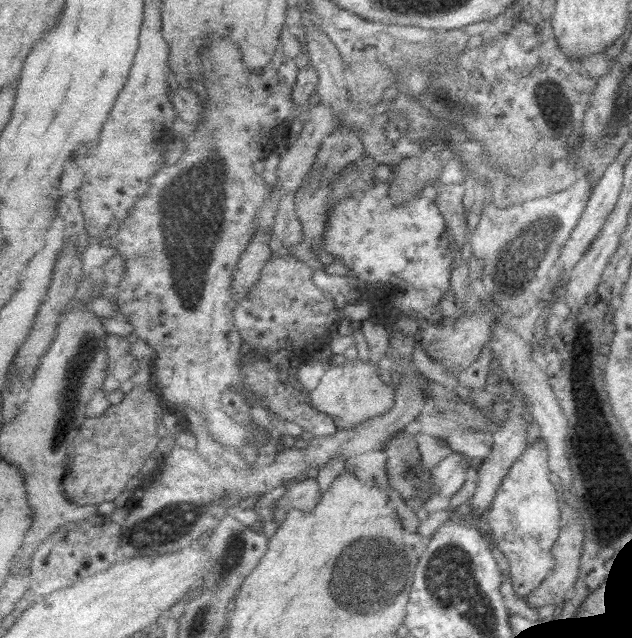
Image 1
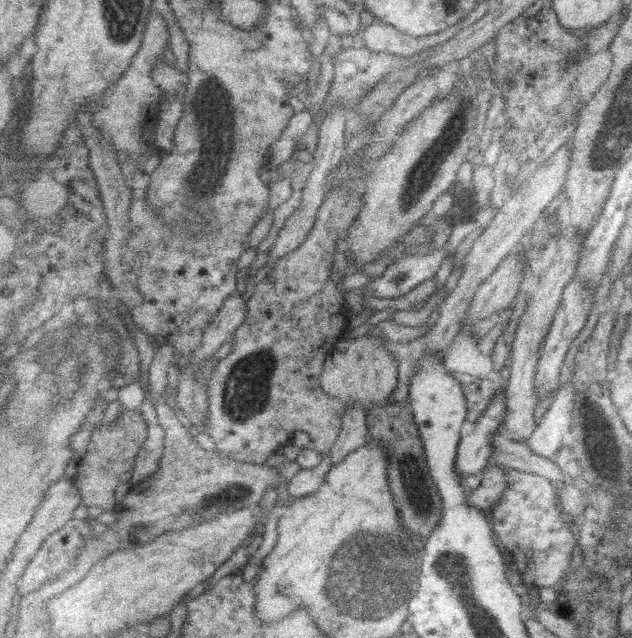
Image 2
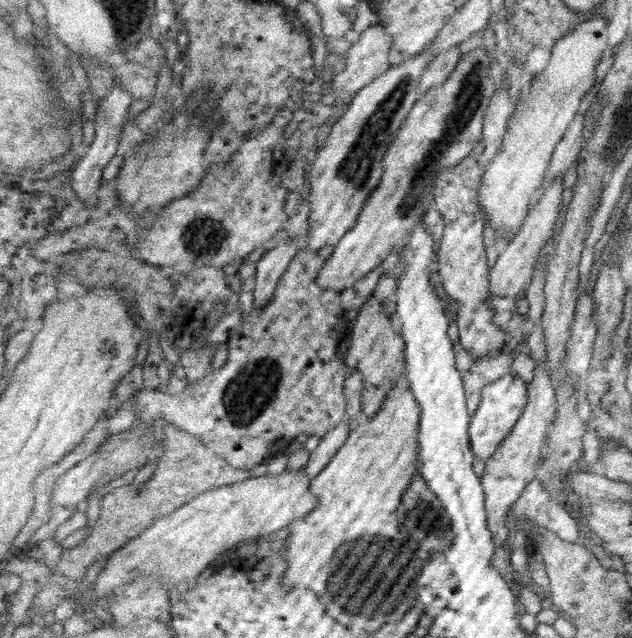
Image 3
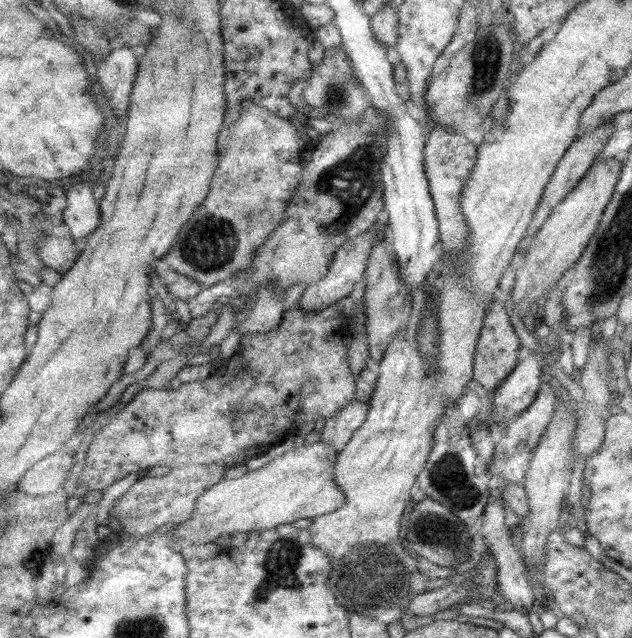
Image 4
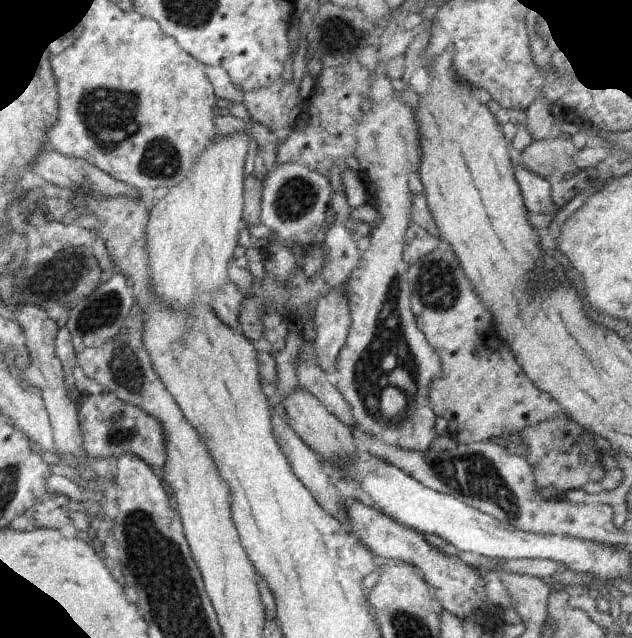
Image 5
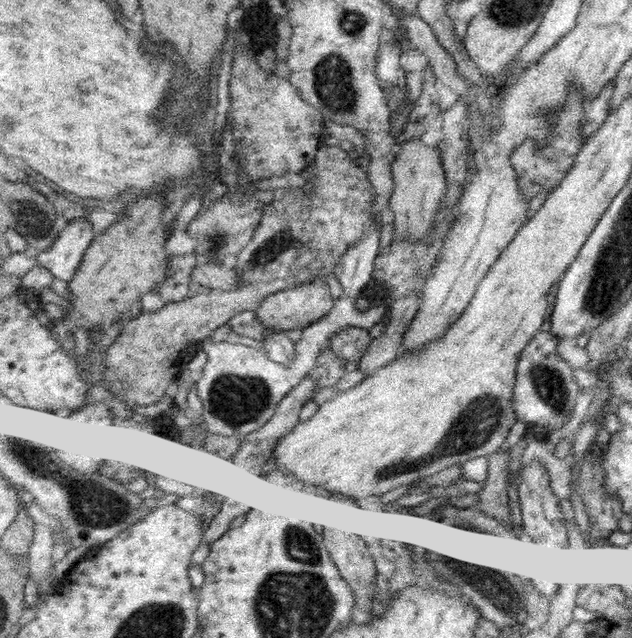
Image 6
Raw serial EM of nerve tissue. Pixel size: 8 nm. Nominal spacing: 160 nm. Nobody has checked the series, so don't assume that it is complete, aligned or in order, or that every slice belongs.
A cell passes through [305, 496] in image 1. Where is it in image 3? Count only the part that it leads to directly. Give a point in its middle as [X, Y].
[320, 458]

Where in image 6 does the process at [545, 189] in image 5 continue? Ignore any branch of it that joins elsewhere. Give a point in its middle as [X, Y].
[66, 256]

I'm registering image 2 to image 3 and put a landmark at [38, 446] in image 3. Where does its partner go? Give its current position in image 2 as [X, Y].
[38, 446]

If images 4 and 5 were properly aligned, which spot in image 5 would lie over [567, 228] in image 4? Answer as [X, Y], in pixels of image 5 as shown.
[224, 570]

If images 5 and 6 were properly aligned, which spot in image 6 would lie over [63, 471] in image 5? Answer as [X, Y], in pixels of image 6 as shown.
[599, 394]

